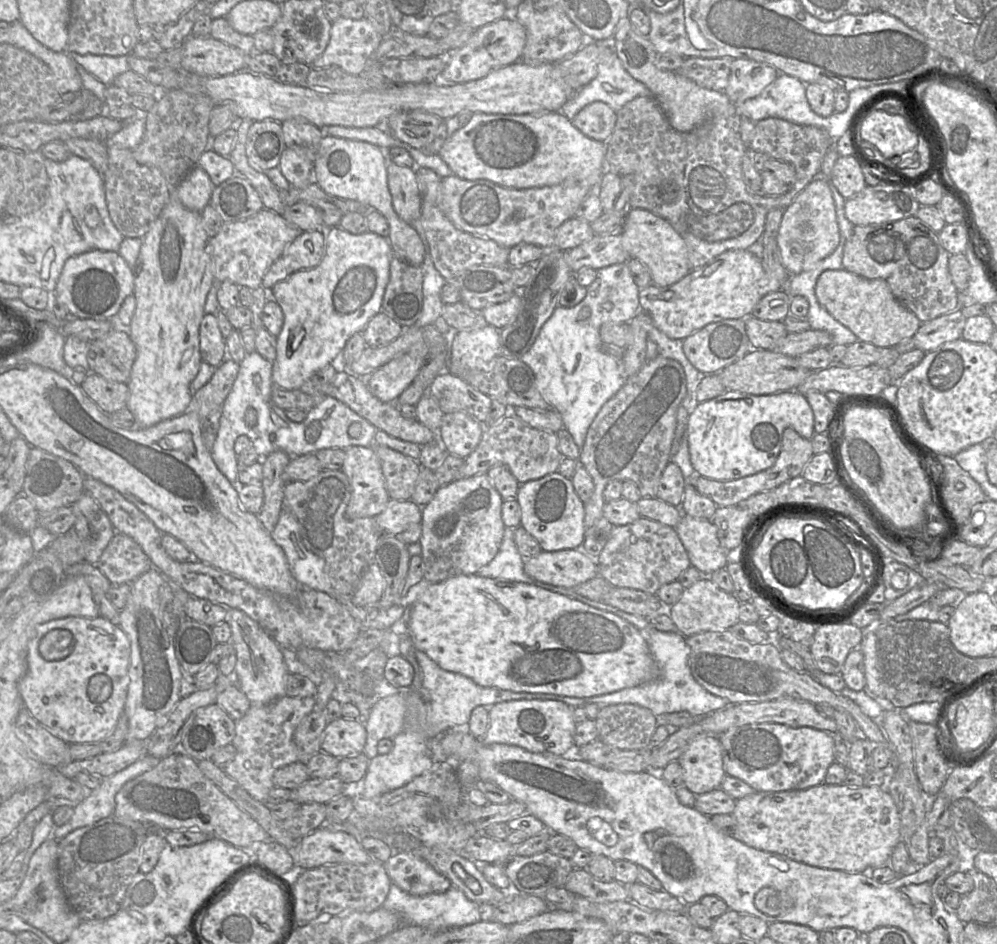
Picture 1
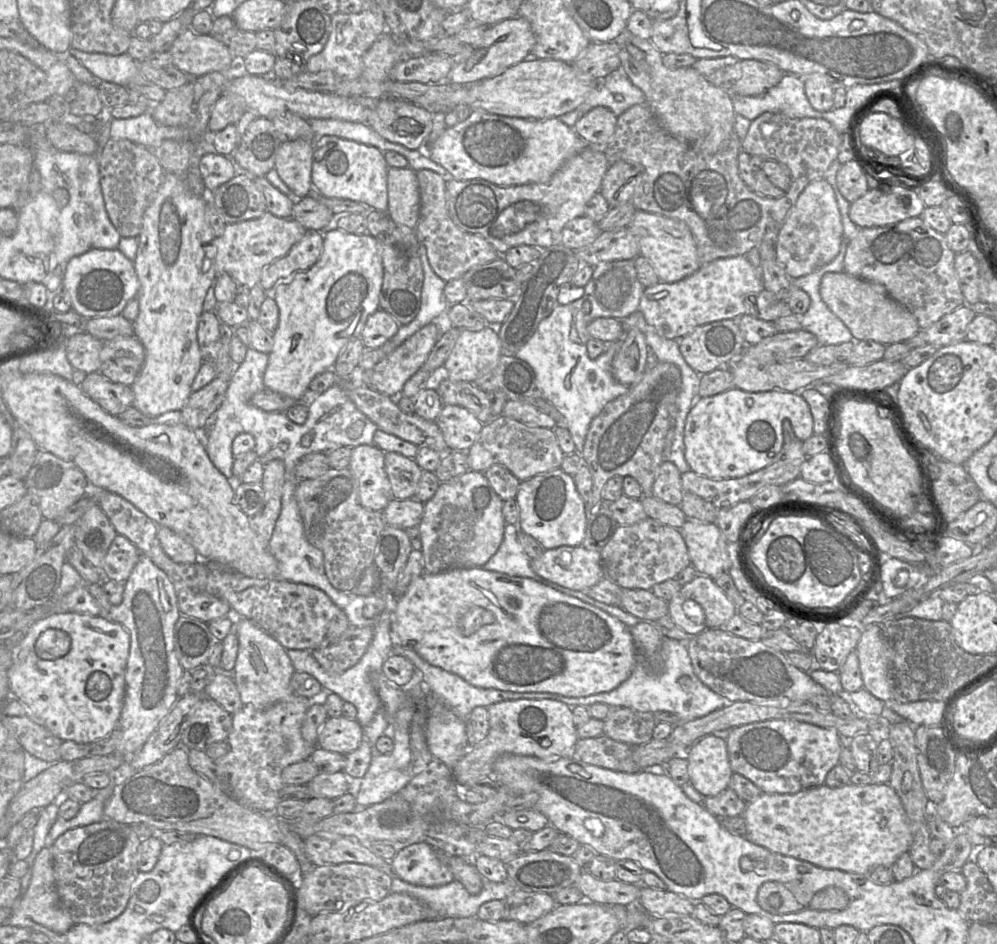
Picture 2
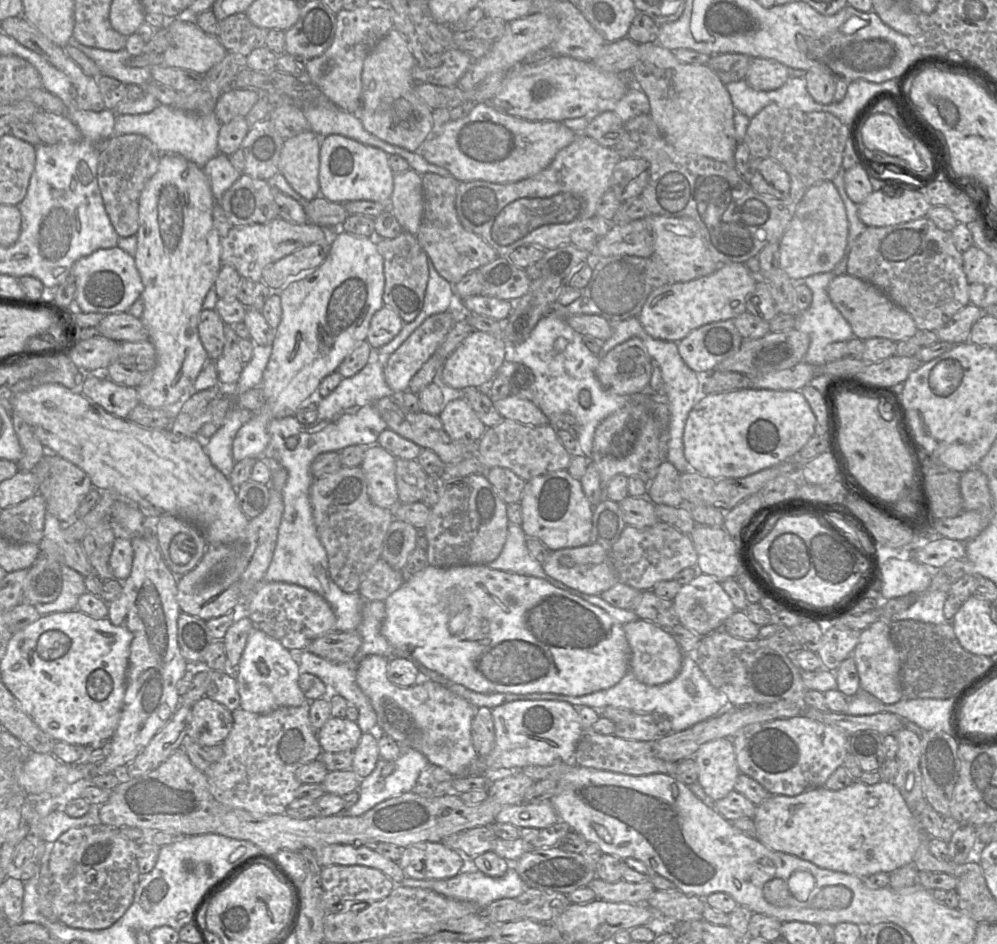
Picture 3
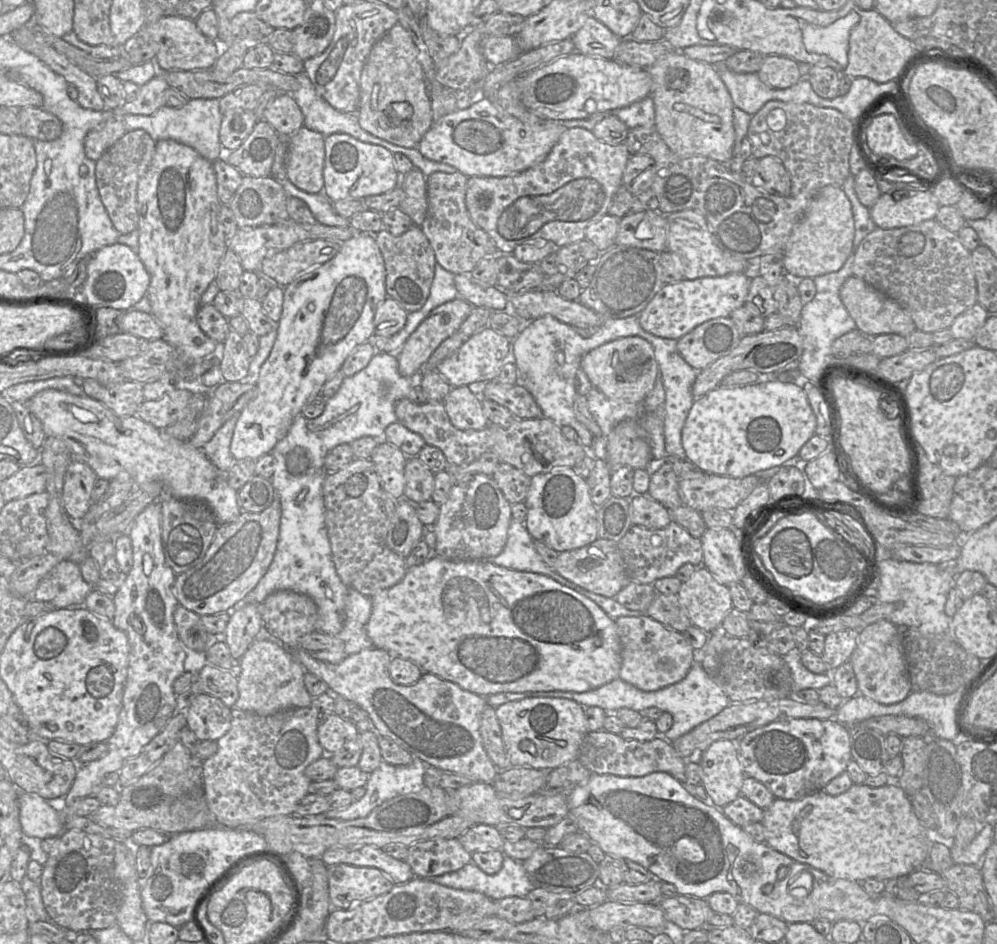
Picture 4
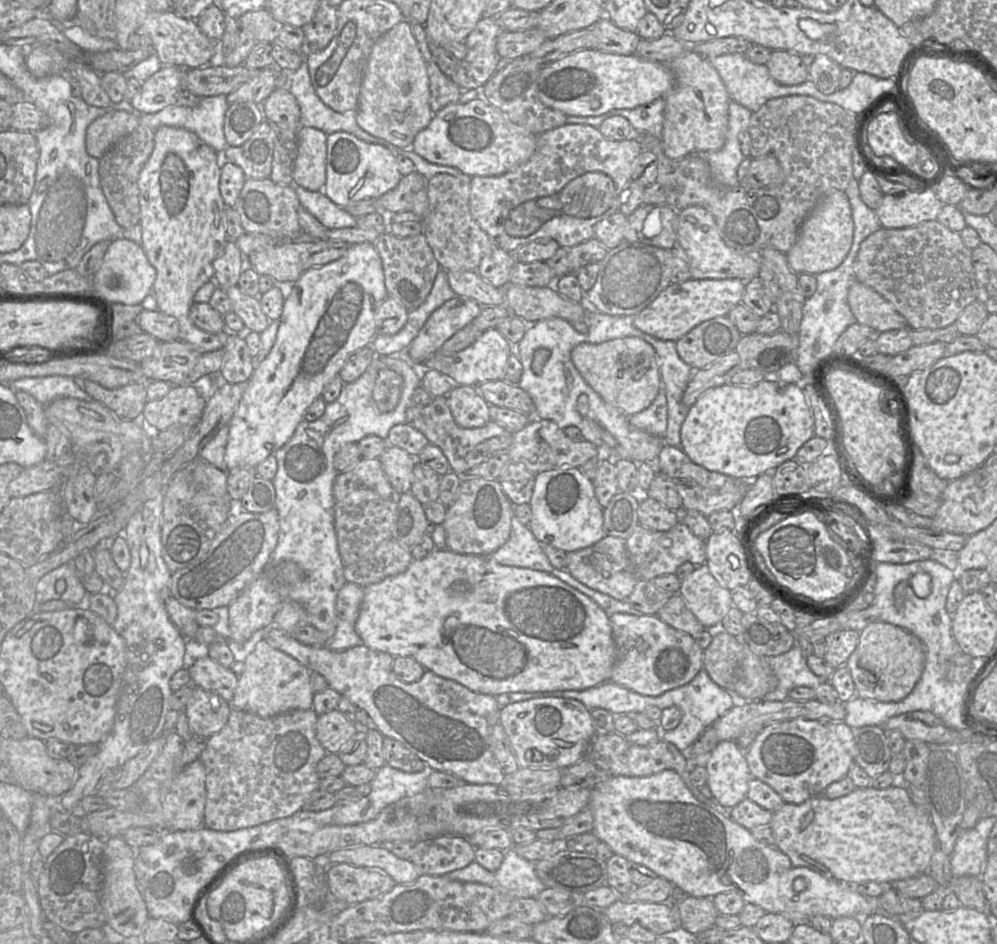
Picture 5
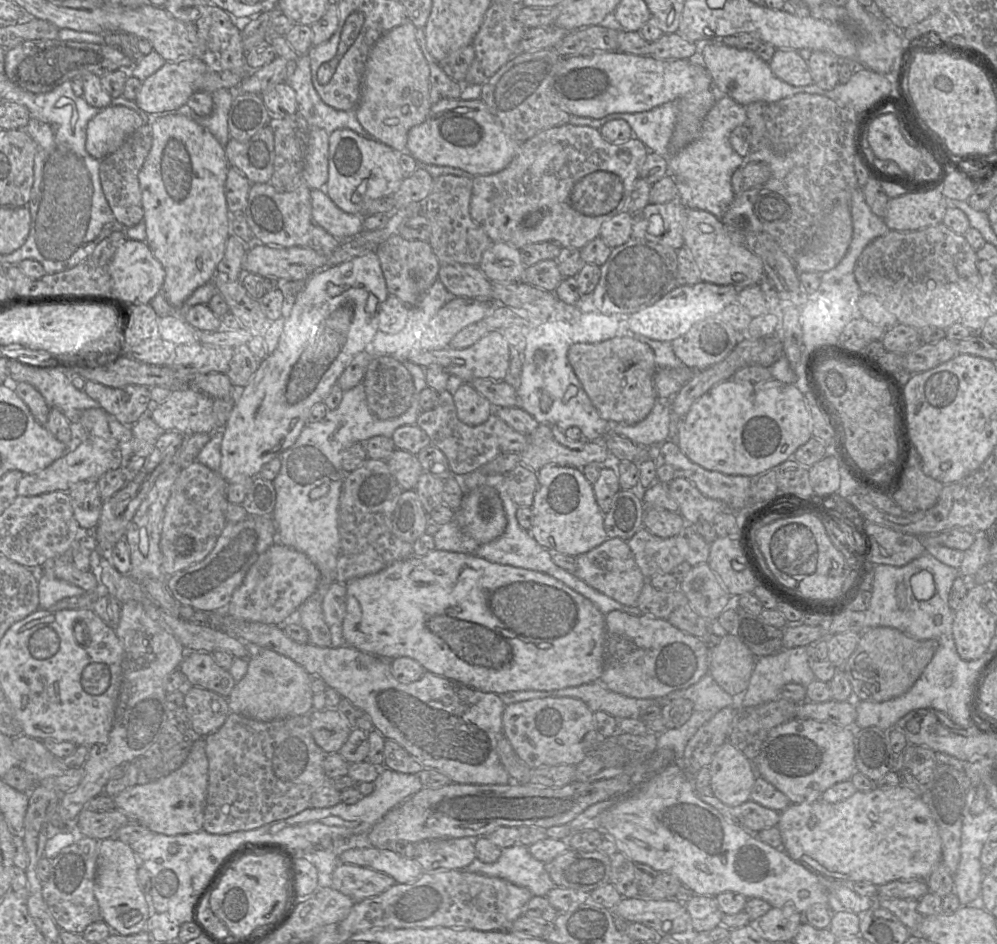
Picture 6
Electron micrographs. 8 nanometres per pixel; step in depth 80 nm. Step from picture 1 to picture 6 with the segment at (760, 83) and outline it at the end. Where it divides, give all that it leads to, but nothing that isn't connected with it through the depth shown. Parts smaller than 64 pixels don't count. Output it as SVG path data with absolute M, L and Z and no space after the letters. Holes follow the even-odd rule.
M776 49L769 65L776 77L792 86L808 86L814 83L808 62L796 50Z

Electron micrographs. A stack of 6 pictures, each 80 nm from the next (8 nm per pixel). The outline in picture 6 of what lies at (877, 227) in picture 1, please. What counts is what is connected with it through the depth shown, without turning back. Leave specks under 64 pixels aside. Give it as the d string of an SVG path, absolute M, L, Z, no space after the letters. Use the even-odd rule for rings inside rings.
M939 223L935 226L930 226L919 230L896 231L890 230L885 235L880 236L871 241L862 251L859 256L854 275L862 293L869 293L875 295L884 307L897 317L899 323L912 326L918 330L926 326L934 326L941 329L946 329L956 322L959 322L961 317L967 312L969 307L979 300L981 276L976 265L976 252L968 243L963 234L958 234Z

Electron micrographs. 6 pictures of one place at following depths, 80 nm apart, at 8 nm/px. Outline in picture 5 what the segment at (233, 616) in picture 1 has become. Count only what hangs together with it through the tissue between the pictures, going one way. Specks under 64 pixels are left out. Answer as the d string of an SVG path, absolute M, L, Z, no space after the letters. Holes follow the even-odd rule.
M265 639L259 640L247 651L244 664L244 671L238 677L233 699L229 703L232 708L261 718L312 708L314 693L310 671L291 656L270 646Z

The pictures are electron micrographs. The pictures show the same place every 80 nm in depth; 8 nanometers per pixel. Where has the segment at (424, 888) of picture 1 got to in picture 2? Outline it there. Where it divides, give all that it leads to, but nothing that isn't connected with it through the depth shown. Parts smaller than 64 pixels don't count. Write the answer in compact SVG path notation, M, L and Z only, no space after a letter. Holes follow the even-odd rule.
M426 842L399 849L391 867L395 876L417 886L442 886L454 880L443 855Z

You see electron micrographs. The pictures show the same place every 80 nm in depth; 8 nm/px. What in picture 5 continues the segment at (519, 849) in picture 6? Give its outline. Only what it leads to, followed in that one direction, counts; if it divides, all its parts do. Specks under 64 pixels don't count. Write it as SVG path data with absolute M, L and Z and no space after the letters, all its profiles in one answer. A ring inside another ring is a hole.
M512 847L506 851L503 851L503 861L496 871L489 871L474 860L466 867L452 871L443 876L460 882L475 882L485 884L501 890L503 893L510 895L514 899L535 898L546 888L536 874L535 862L522 858Z

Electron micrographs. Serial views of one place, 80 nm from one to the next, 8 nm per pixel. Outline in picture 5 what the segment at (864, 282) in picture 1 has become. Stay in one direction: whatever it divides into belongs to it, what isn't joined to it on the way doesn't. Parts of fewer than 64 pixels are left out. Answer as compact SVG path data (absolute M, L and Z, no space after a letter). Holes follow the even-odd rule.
M859 281L849 288L848 304L856 321L873 328L876 333L909 328L906 318L892 303Z

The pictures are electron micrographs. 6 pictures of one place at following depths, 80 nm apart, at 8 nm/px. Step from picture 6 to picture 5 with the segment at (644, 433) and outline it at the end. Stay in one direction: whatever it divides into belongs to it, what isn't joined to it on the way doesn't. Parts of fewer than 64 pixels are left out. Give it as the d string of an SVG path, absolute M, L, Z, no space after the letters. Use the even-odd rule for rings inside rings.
M662 381L659 392L651 405L629 416L629 423L651 435L664 438L667 429L667 398Z

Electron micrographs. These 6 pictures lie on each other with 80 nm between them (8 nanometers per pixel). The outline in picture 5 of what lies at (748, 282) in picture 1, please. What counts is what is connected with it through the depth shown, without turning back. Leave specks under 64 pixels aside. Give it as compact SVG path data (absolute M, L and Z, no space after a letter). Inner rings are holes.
M690 279L678 284L670 284L649 306L635 315L634 325L640 331L660 340L677 341L699 324L727 316L729 311L741 303L746 283L740 279Z

